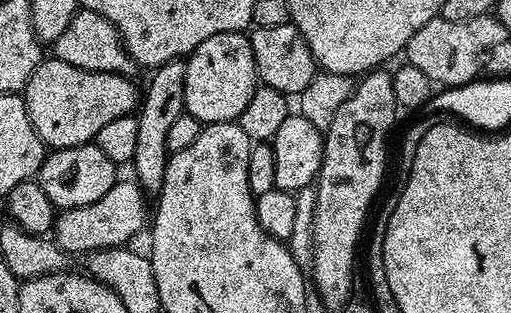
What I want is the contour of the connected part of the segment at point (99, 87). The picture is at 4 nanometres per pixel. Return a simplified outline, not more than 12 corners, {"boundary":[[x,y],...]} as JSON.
{"boundary":[[44,58],[22,95],[38,138],[91,144],[142,96],[119,72]]}

